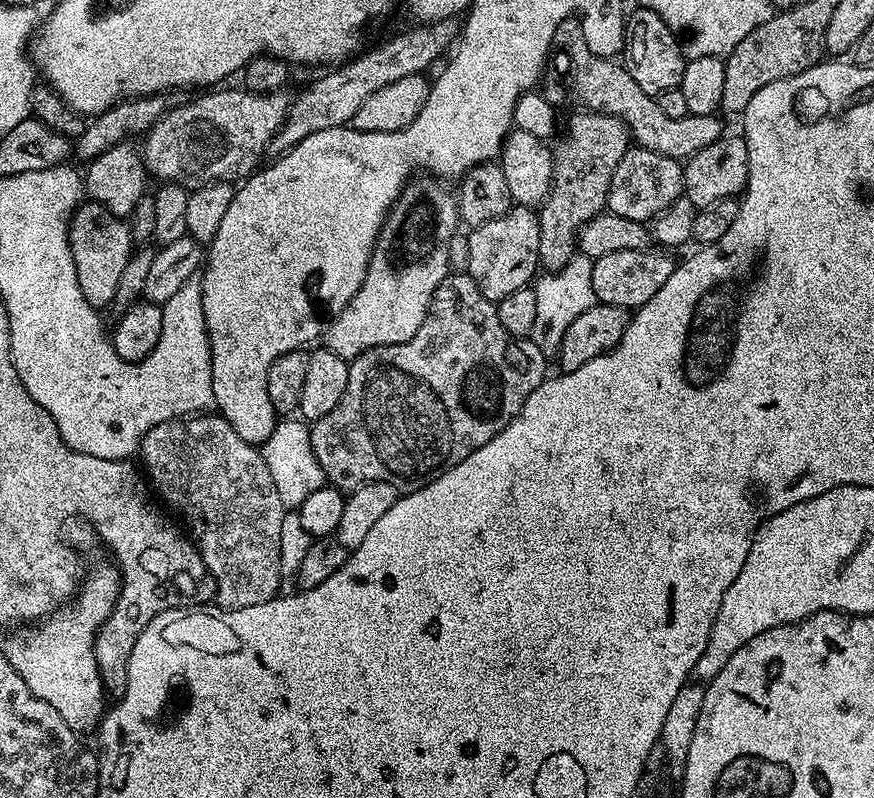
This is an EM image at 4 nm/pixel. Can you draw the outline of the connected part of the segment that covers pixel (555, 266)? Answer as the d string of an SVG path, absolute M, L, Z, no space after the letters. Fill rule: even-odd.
M576 110L569 118L560 141L551 145L552 190L548 199L538 208L538 254L540 268L545 273L559 272L562 266L566 266L577 255L580 232L586 222L607 209L610 178L614 178L614 170L618 162L622 162L622 154L626 154L629 147L628 128L617 116Z

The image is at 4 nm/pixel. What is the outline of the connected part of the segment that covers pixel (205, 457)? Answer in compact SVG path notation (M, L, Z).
M193 414L187 418L162 422L150 429L144 436L144 441L140 444L138 456L139 459L144 459L145 469L143 468L143 471L154 489L155 495L157 497L160 495L164 499L165 505L163 504L163 507L165 509L173 508L184 519L185 525L183 524L183 527L186 529L187 535L200 552L202 562L206 562L206 570L216 580L215 603L219 607L225 610L242 610L246 606L258 606L262 602L271 600L281 591L280 543L282 542L282 518L286 509L282 498L278 494L278 486L274 486L274 478L270 478L270 469L266 467L266 462L262 458L260 448L257 445L247 444L245 440L238 438L238 434L234 434L234 426L230 426L230 422L226 422L223 416L219 414Z

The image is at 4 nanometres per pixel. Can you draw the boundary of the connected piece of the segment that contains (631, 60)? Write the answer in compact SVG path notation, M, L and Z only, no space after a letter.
M637 7L635 11L627 13L624 26L624 52L628 56L626 67L646 94L658 97L666 90L680 87L686 57L676 33L662 22L658 14L654 14L654 10Z

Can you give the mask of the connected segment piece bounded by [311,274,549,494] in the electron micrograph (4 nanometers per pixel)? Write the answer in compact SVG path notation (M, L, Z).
M449 274L438 286L438 290L434 290L434 298L430 302L426 318L422 326L418 326L418 334L414 334L414 338L410 338L405 344L371 348L349 363L346 394L342 394L342 402L338 402L338 406L334 406L334 410L330 410L326 418L317 420L311 425L314 458L318 458L318 466L322 466L325 481L345 494L370 482L390 482L390 486L394 486L400 494L417 492L431 480L437 480L446 470L458 466L458 462L474 454L474 450L486 446L486 442L490 442L499 432L506 430L506 426L510 426L512 419L519 416L524 409L526 398L530 398L530 394L534 394L534 390L538 390L538 386L546 379L547 372L544 371L547 370L548 363L542 350L534 346L531 338L511 336L506 326L498 322L496 304L485 298L482 290L478 290L478 286L470 277L466 274L460 276Z

